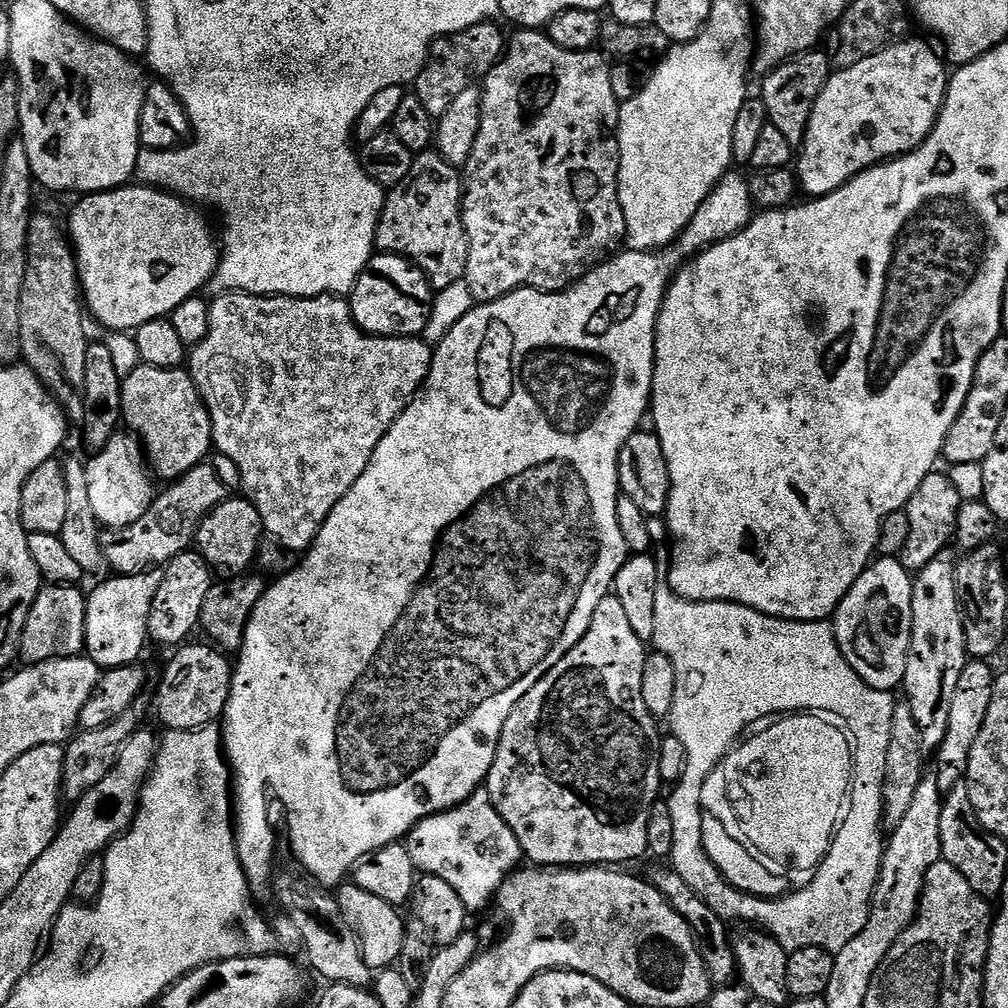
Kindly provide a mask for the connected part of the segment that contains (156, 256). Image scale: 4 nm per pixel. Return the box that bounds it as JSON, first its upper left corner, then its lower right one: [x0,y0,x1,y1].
[70,186,221,334]

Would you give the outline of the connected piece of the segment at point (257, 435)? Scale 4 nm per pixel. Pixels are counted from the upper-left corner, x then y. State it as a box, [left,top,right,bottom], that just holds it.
[190,292,433,554]

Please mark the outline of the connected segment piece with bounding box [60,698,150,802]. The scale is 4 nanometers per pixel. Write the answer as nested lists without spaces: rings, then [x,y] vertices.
[[[141,698],[133,702],[132,708],[126,710],[114,722],[106,726],[98,726],[98,730],[80,730],[67,741],[64,748],[64,781],[60,783],[63,799],[68,802],[81,800],[89,790],[94,790],[110,770],[114,770],[114,762],[118,762],[118,754],[122,746],[134,735],[141,731],[144,715],[150,712],[150,704],[147,699]]]

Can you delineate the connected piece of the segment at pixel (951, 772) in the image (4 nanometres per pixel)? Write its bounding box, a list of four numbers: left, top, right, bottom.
[934,658,997,794]

